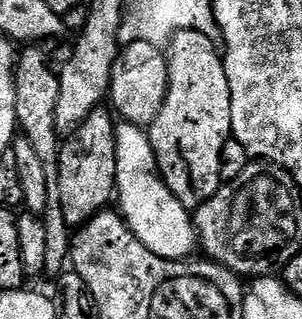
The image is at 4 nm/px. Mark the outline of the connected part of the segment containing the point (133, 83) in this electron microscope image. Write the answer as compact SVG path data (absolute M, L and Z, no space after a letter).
M133 39L123 44L116 56L110 107L123 122L147 128L156 120L168 92L168 64L163 50L145 39Z

